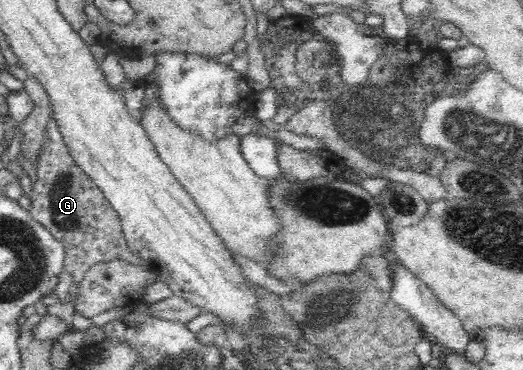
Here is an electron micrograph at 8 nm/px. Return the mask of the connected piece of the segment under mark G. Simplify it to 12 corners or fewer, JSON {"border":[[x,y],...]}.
{"border":[[53,112],[28,212],[65,245],[55,294],[98,262],[143,265]]}

